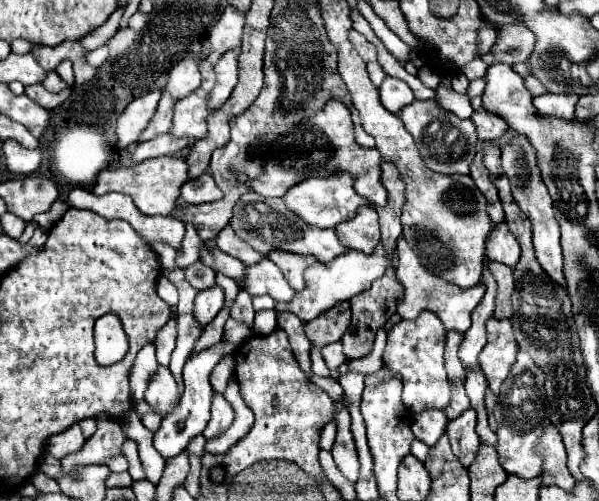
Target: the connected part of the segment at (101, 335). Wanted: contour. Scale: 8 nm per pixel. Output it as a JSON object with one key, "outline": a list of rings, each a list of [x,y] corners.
{"outline":[[[103,315],[95,323],[95,359],[107,367],[121,361],[127,353],[127,337],[117,315]]]}

